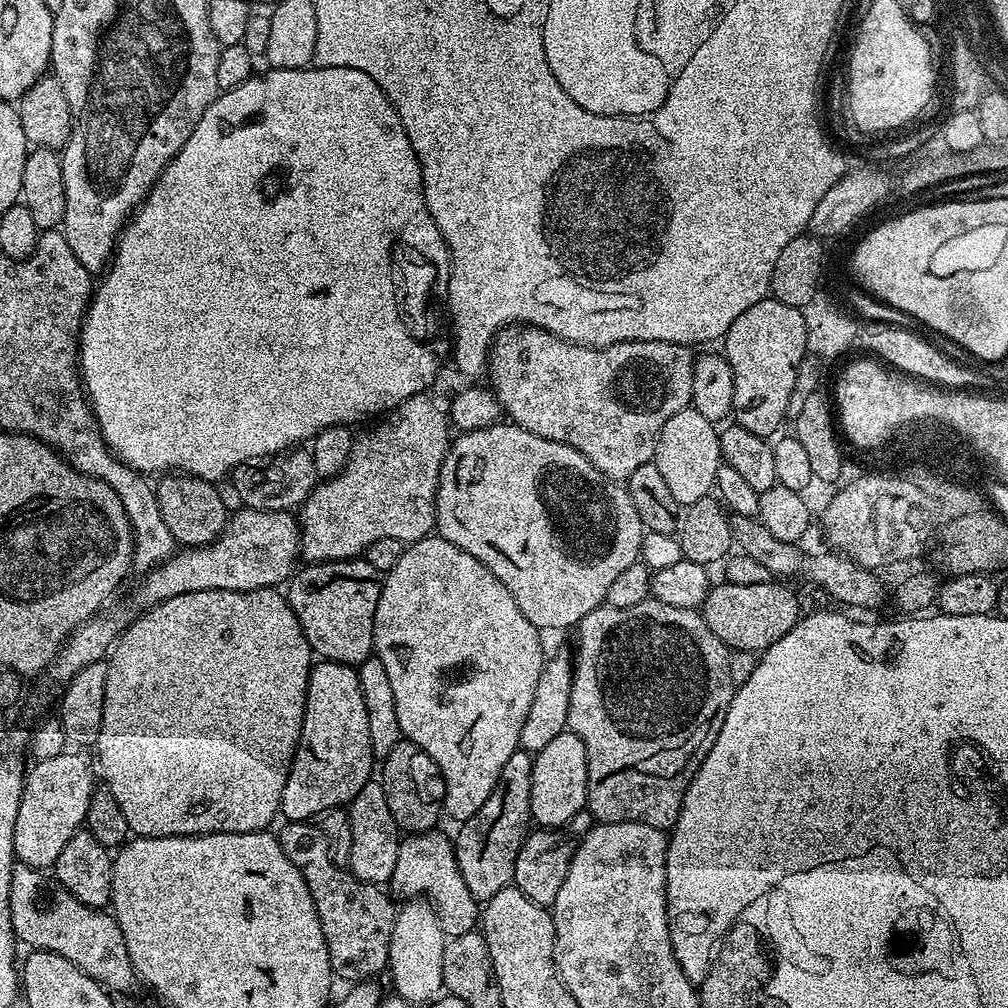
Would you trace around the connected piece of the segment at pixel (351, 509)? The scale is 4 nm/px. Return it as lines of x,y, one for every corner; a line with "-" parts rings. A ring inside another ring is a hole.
421,394
406,398
391,415
376,422
381,424
374,425
361,436
359,433
353,439
352,453
344,469
332,479
317,483
316,489
305,498
300,556
306,558
308,564
363,557
370,542
379,542
382,538
398,538
407,546
433,535
436,526
436,487
440,467
448,453
450,420
445,409
443,412
430,397

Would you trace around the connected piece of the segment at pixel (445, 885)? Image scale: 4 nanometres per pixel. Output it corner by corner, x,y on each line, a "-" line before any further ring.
440,830
408,834
401,839
398,862
394,862
394,874
390,881
393,897
407,902
413,898
423,898
431,904
438,926
442,926
445,937
457,936
473,931
482,916
482,908
470,894
462,870
458,870
456,849
453,841
448,840

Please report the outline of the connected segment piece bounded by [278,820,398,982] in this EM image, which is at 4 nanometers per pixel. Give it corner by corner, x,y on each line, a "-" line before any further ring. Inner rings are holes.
290,820
278,832
278,839
286,858
300,867
300,873
306,878
306,886
310,886
310,898
314,898
314,910
318,910
318,922
322,926
322,938
326,938
326,950
330,954
330,966
337,977
347,982
368,982
379,972
388,967
390,954
390,934
394,934
394,918
398,911
393,897
381,885
362,882
347,867
332,861
328,853
328,844
324,836
315,828
315,823
303,820

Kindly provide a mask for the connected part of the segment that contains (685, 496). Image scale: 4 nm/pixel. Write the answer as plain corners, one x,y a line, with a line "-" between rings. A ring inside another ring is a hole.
691,406
678,410
656,439
654,461
663,481
669,486
677,506
698,502
698,498
709,495
716,487
716,475
722,463
720,459
720,432
698,410

